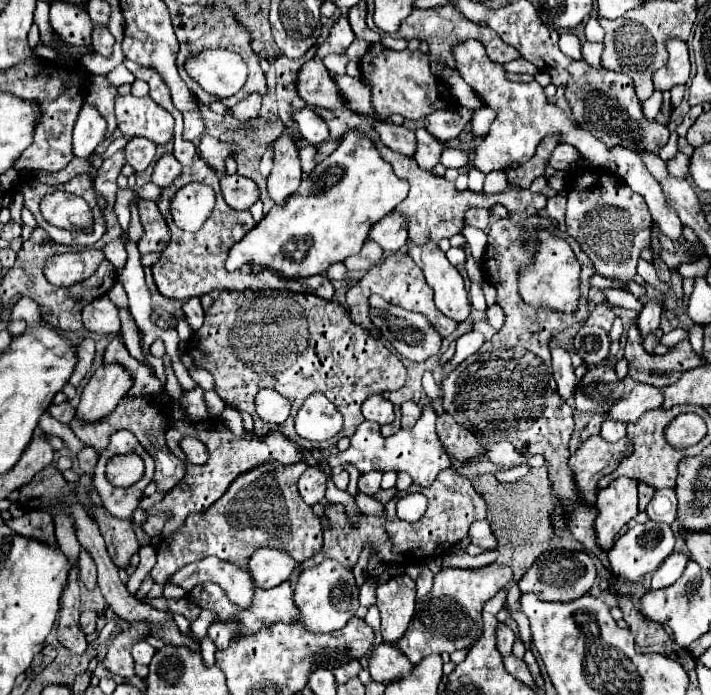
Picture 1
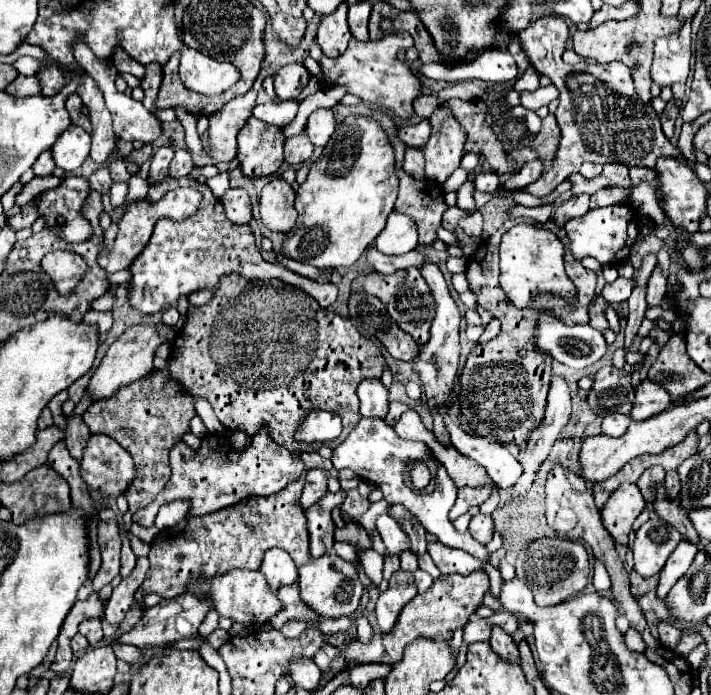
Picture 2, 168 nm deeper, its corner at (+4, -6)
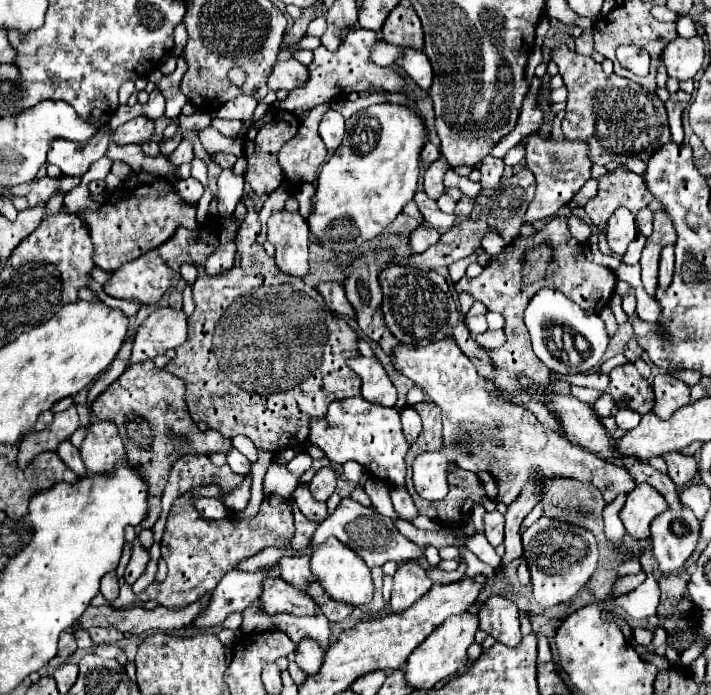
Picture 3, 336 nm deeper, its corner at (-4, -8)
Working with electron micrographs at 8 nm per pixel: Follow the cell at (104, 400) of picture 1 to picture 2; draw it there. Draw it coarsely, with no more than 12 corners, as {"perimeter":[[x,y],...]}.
{"perimeter":[[136,325],[110,345],[86,393],[92,403],[154,371],[164,339]]}

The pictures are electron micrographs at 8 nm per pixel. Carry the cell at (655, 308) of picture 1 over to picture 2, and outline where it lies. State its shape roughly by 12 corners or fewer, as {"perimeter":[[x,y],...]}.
{"perimeter":[[656,267],[648,279],[648,307],[660,305],[666,295],[666,277]]}

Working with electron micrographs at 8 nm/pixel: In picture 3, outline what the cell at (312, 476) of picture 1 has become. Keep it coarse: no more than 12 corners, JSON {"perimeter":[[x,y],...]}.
{"perimeter":[[318,469],[308,487],[316,501],[326,501],[336,489],[336,473]]}

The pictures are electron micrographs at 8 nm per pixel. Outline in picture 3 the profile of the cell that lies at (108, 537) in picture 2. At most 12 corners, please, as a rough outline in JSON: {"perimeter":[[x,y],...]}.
{"perimeter":[[116,573],[102,577],[100,593],[108,603],[118,597]]}

